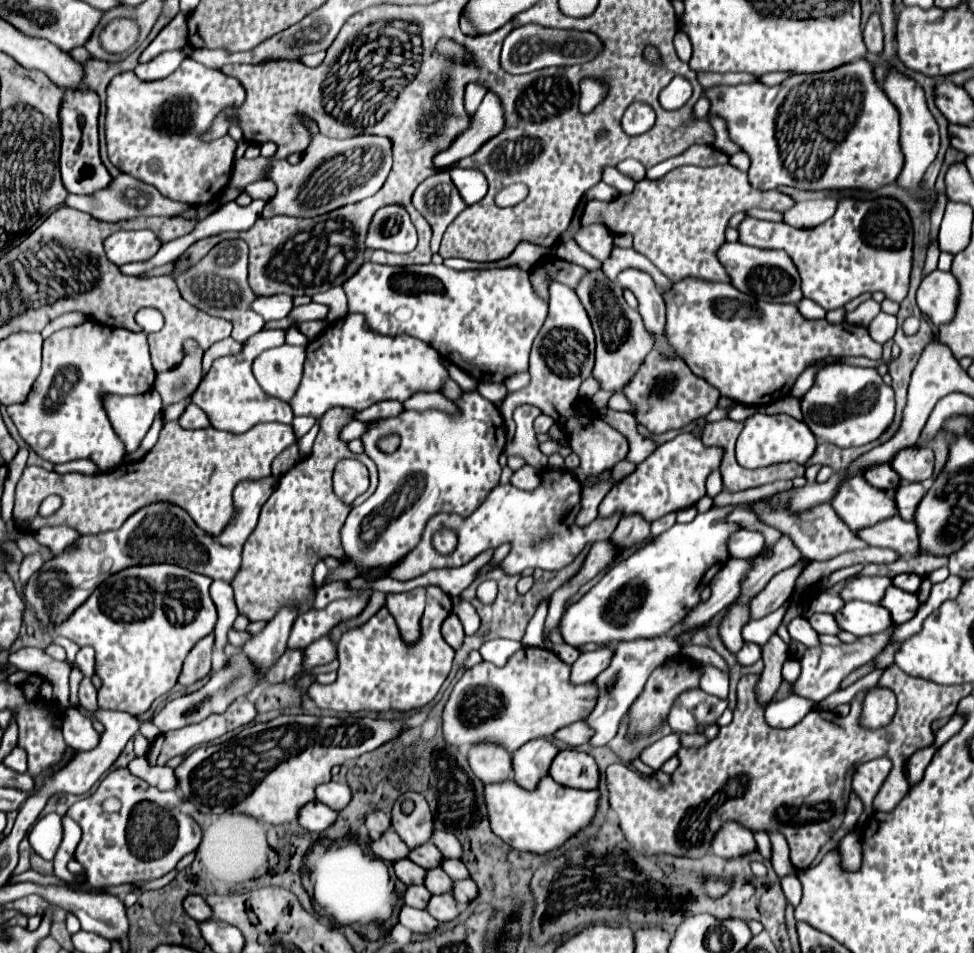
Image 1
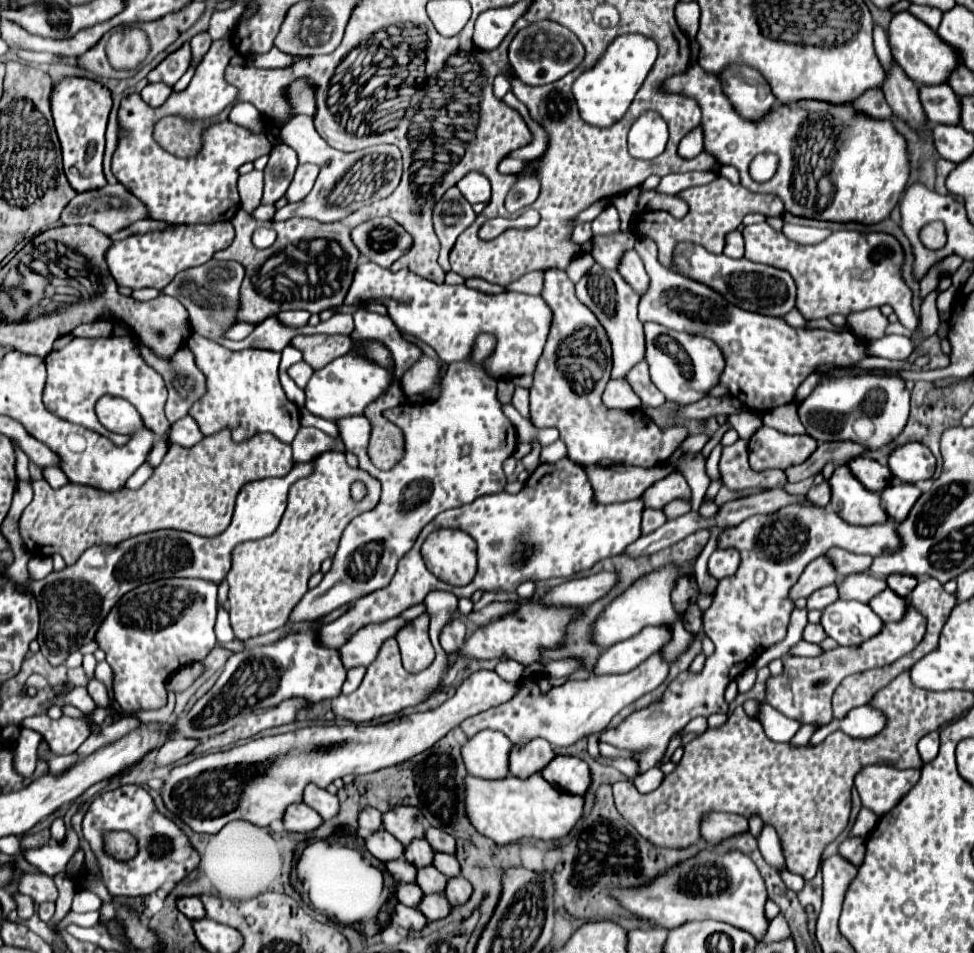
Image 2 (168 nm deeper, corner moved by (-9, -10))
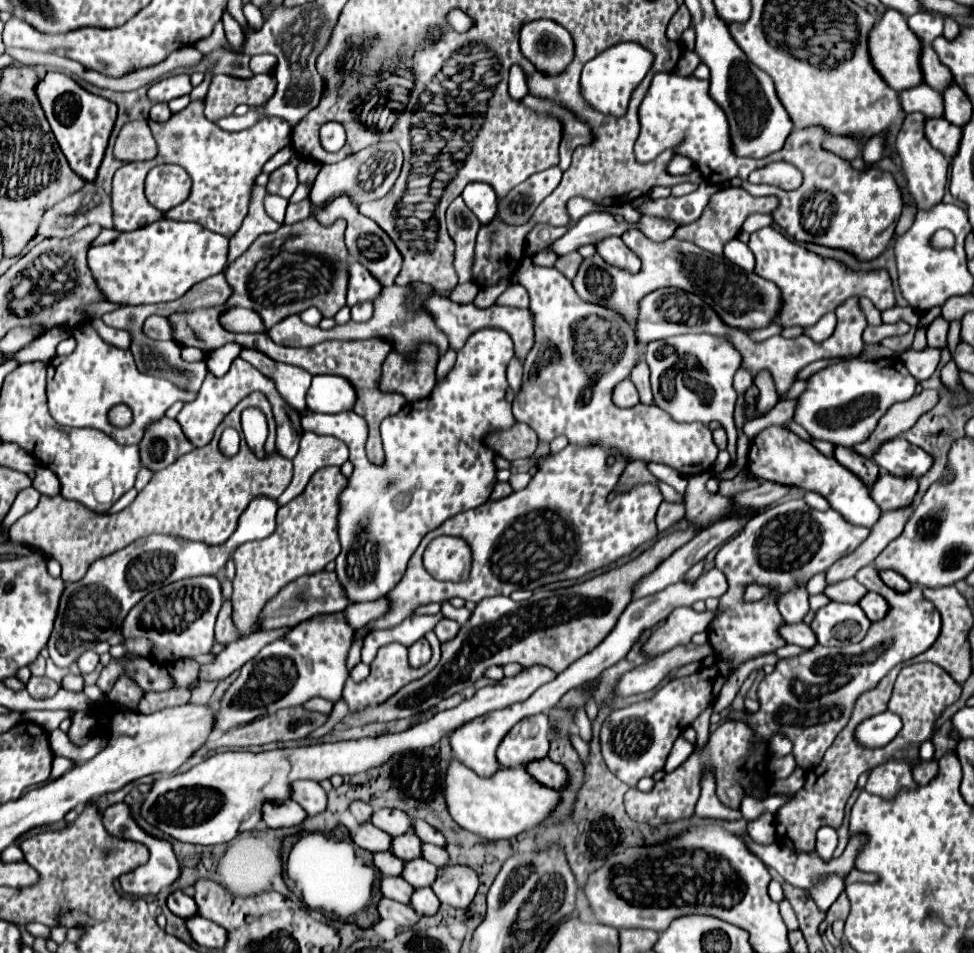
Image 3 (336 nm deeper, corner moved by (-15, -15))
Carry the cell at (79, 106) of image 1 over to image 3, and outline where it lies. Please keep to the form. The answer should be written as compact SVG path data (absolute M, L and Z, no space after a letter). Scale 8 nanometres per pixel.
M52 71L38 81L36 95L72 171L76 171L84 181L94 181L116 121L116 105L104 97L88 93L70 77Z

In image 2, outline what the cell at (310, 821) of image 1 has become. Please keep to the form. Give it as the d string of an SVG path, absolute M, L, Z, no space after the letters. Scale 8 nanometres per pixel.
M294 804L290 806L290 810L286 810L286 818L284 818L284 826L290 832L314 832L316 828L322 826L322 816L306 806L306 804Z

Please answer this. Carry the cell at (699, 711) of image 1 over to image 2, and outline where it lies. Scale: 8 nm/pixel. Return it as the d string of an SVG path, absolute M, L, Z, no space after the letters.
M794 504L768 516L754 516L740 526L726 530L718 542L718 548L726 546L734 546L742 554L742 566L734 576L720 580L714 592L714 602L704 612L704 632L714 642L716 652L706 660L700 674L680 674L668 686L658 704L634 712L618 728L606 730L608 744L640 752L640 772L657 766L670 738L692 718L728 714L728 704L724 700L726 686L740 676L742 670L752 666L752 662L766 648L786 636L786 626L794 610L788 590L800 578L808 562L822 556L832 546L870 556L894 554L902 548L902 540L894 520L874 526L852 526L830 508Z

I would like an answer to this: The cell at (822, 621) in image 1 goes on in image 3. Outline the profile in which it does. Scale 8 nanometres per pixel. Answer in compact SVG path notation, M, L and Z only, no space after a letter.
M782 623L778 627L778 631L780 631L780 637L786 643L792 643L792 645L798 645L798 647L804 647L804 649L810 649L810 647L816 645L816 637L812 635L812 629L804 623L794 623L794 625Z

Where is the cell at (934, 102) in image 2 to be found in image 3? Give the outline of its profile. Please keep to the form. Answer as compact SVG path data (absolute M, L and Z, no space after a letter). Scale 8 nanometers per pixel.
M926 83L900 93L900 103L906 113L922 113L924 117L942 117L940 93L932 91Z

